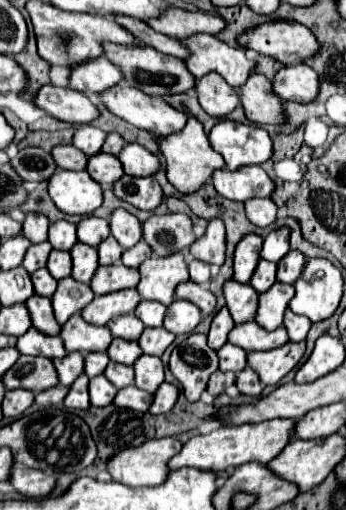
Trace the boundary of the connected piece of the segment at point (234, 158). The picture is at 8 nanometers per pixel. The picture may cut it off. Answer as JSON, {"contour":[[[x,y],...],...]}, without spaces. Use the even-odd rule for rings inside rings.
{"contour":[[[221,120],[209,134],[211,146],[225,158],[229,170],[249,164],[263,164],[271,158],[273,146],[267,130],[255,124]]]}

